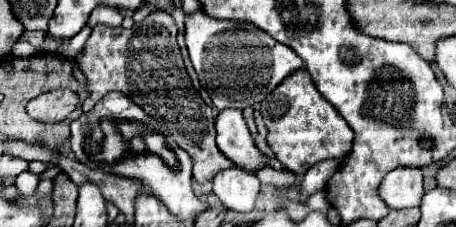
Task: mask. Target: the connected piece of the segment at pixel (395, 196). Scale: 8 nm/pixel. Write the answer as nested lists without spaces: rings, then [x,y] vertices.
[[[419,167],[393,169],[385,175],[379,195],[391,209],[419,207],[423,195],[423,171]]]

